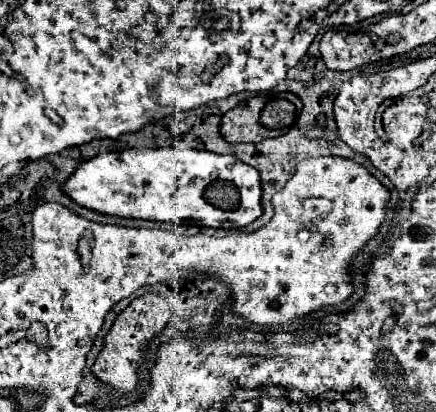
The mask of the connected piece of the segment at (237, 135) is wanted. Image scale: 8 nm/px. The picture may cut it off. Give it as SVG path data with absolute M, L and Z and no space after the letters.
M263 95L251 97L239 103L235 109L227 111L221 119L221 135L229 143L259 143L269 137L277 137L279 131L265 129L259 123L259 113L265 107Z

